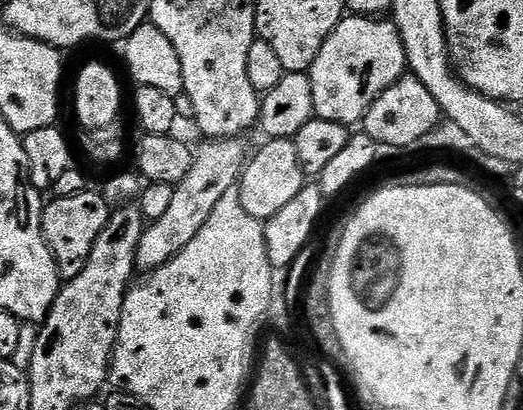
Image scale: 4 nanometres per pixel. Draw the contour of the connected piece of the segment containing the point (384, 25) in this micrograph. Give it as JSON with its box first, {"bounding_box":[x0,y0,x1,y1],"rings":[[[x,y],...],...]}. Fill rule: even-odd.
{"bounding_box":[310,16,408,127],"rings":[[[346,16],[330,32],[310,77],[314,88],[315,117],[355,127],[378,95],[404,77],[408,61],[398,28],[384,16]]]}

